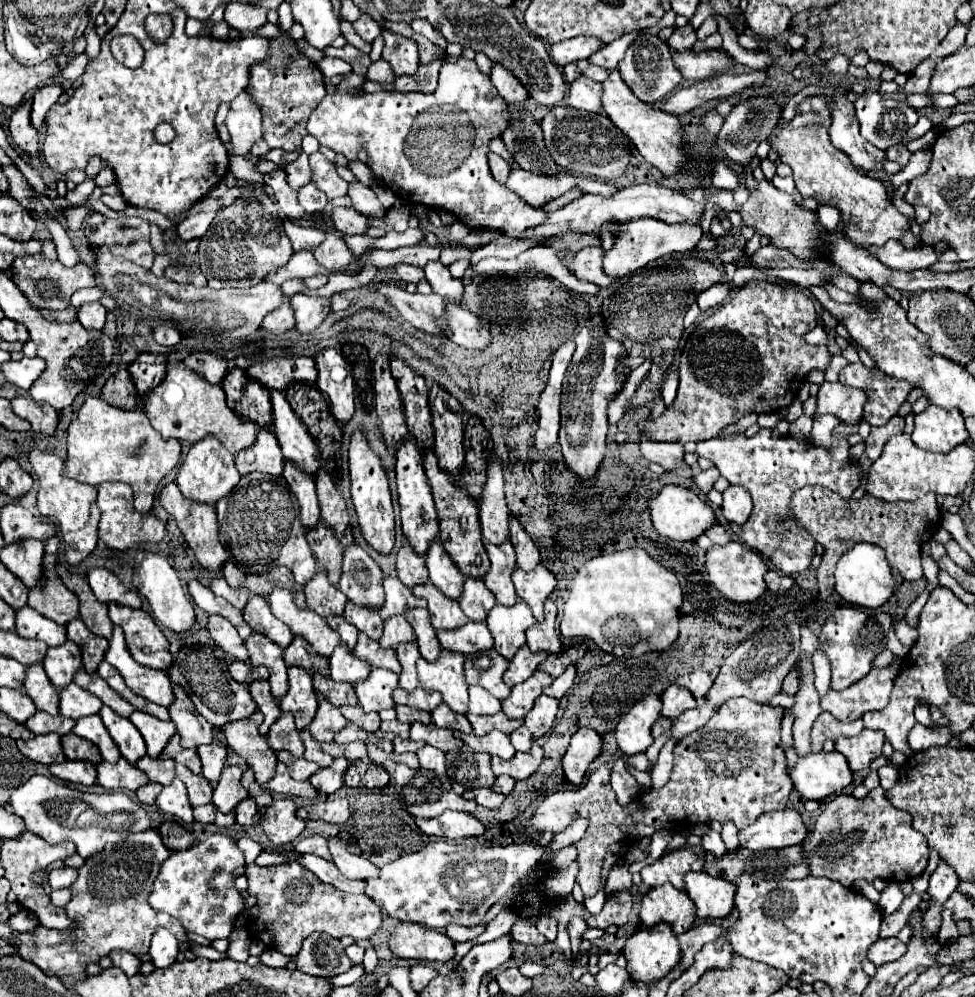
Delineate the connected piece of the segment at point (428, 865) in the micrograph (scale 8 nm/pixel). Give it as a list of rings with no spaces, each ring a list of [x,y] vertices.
[[[587,819],[573,821],[565,831],[557,833],[547,847],[541,847],[539,843],[523,843],[471,849],[467,845],[447,841],[429,843],[421,851],[403,855],[397,861],[385,865],[379,879],[367,881],[365,893],[397,921],[411,921],[429,929],[445,929],[449,923],[473,927],[483,921],[491,905],[495,905],[529,869],[539,863],[545,849],[559,851],[577,843],[583,837],[587,825]]]

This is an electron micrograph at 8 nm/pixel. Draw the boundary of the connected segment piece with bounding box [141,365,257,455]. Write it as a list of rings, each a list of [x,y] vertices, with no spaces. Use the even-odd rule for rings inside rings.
[[[171,365],[167,369],[161,385],[151,391],[151,395],[143,401],[141,407],[149,417],[151,425],[163,435],[163,439],[197,443],[207,435],[213,435],[225,445],[231,455],[251,447],[257,439],[257,425],[237,419],[237,415],[227,409],[225,391],[221,385],[211,385],[203,381],[195,371],[181,365]]]

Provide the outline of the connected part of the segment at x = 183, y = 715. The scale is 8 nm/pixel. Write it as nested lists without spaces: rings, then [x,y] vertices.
[[[181,685],[175,687],[175,703],[169,707],[171,721],[177,725],[177,733],[181,735],[181,745],[187,749],[197,749],[199,745],[207,745],[213,741],[213,727],[195,711],[193,701],[185,693]]]

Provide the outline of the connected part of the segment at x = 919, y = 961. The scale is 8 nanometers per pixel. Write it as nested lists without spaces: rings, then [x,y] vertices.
[[[915,909],[909,915],[907,925],[913,929],[913,935],[907,943],[907,953],[901,959],[897,959],[897,981],[913,969],[935,965],[937,953],[941,949],[937,939],[933,943],[925,943],[925,939],[923,939],[923,911]]]

